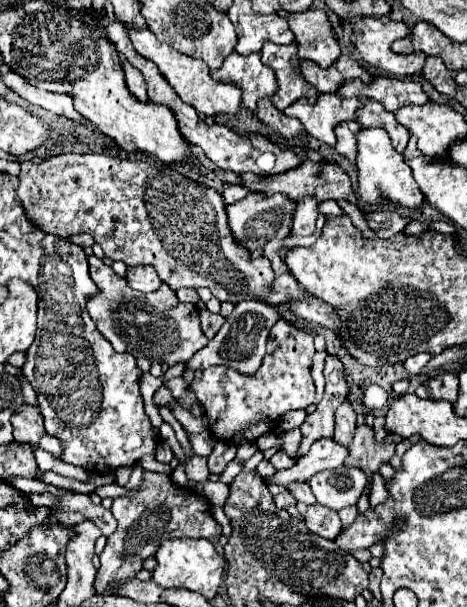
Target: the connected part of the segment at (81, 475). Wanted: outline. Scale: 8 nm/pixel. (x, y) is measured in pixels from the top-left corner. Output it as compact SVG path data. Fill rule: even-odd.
M41 448L35 450L35 458L37 458L39 470L43 470L43 472L45 472L45 470L53 470L53 472L57 472L57 474L61 474L61 476L69 476L69 478L75 478L75 480L79 480L79 482L91 482L91 478L93 478L93 472L83 470L83 468L79 468L79 466L65 464L65 462L61 462L61 460L57 460L55 456L51 456L49 452L41 450Z

